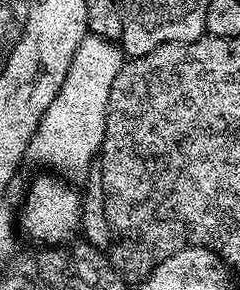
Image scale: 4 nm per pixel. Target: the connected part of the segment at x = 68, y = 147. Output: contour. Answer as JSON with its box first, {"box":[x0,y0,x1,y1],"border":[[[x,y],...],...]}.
{"box":[26,33,123,180],"border":[[[91,33],[87,34],[84,41],[80,41],[80,49],[76,49],[72,65],[68,65],[68,77],[64,77],[64,85],[60,85],[56,101],[48,105],[28,145],[26,159],[29,162],[34,162],[38,169],[57,173],[67,180],[74,179],[77,175],[84,174],[89,167],[91,170],[95,166],[104,141],[108,93],[123,62],[122,48],[117,42]]]}

